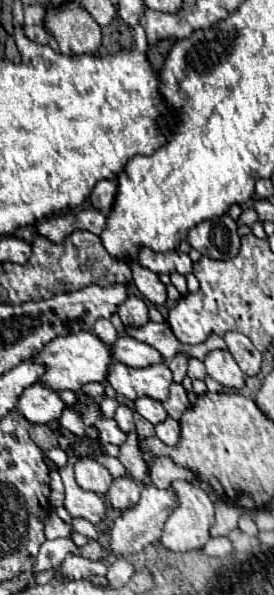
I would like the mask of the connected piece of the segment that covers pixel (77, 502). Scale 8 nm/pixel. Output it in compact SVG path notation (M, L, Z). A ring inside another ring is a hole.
M69 459L69 465L59 469L59 475L65 483L65 509L71 517L89 519L95 525L101 523L101 519L107 513L107 505L103 495L81 489L73 479L73 459Z

